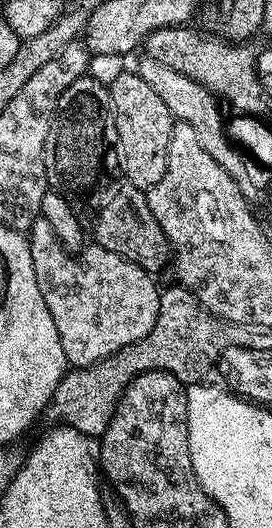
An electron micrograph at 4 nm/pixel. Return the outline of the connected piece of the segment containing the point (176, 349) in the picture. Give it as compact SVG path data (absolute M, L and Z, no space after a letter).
M179 286L171 287L165 287L160 293L158 318L150 334L130 346L122 346L122 350L96 364L65 371L50 405L50 412L60 419L57 421L89 438L103 436L121 394L128 389L130 382L134 382L134 378L147 372L169 372L174 374L174 378L183 380L185 385L221 383L218 362L223 351L237 345L237 329L212 312L203 311L202 318L196 317L198 305L194 294Z

